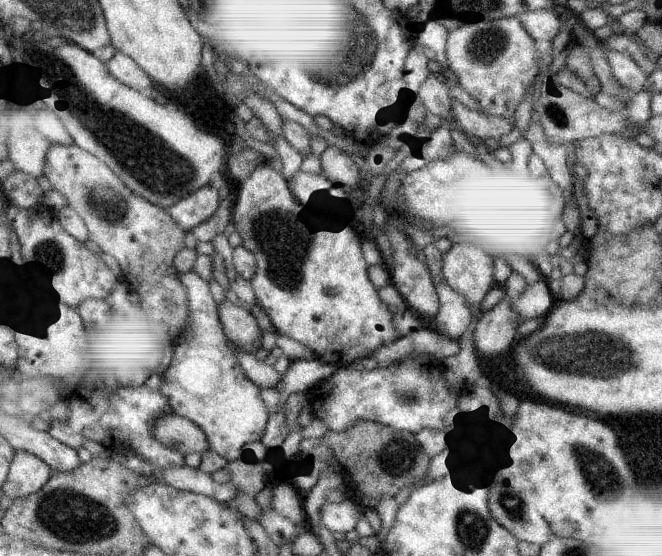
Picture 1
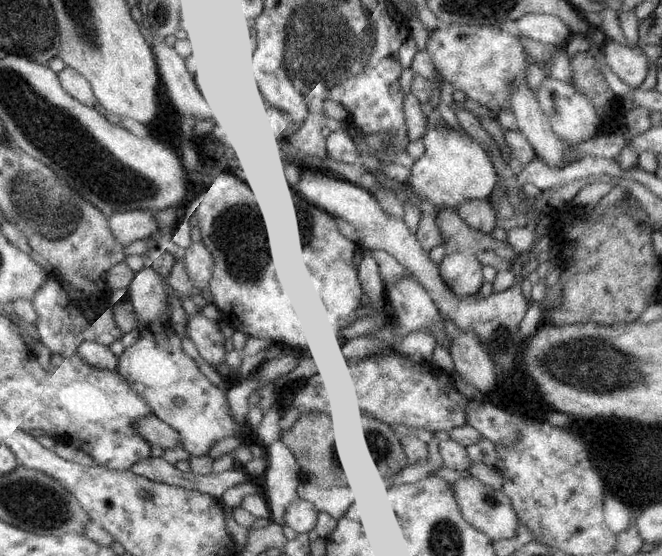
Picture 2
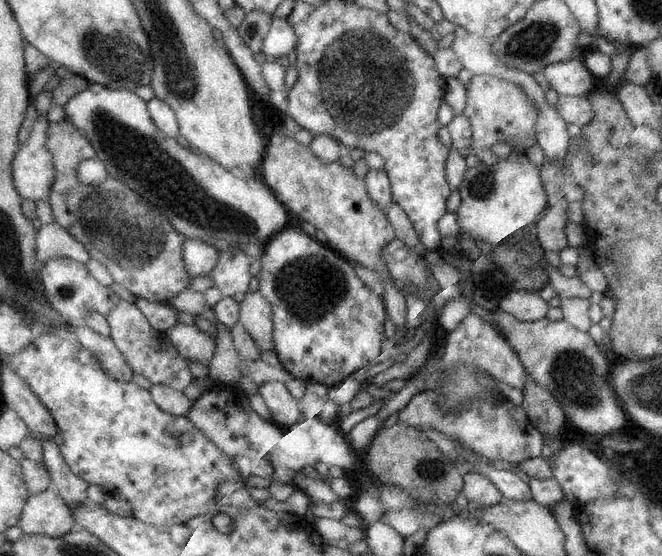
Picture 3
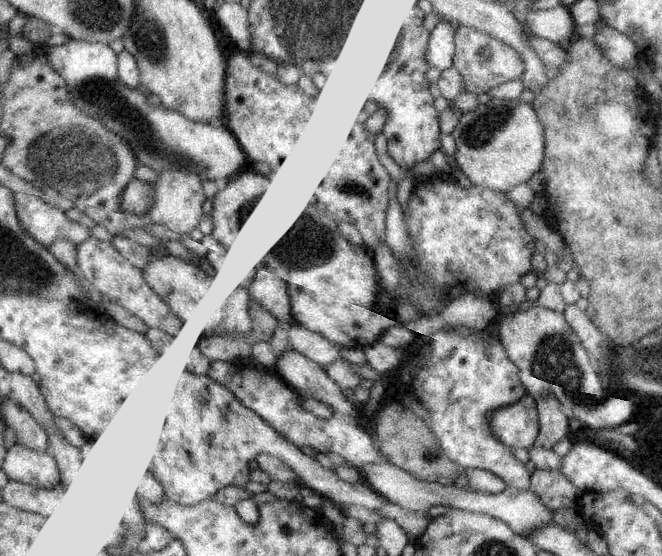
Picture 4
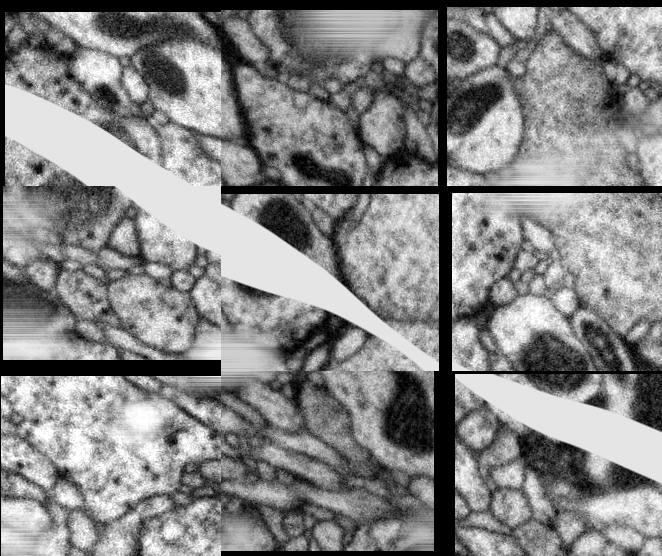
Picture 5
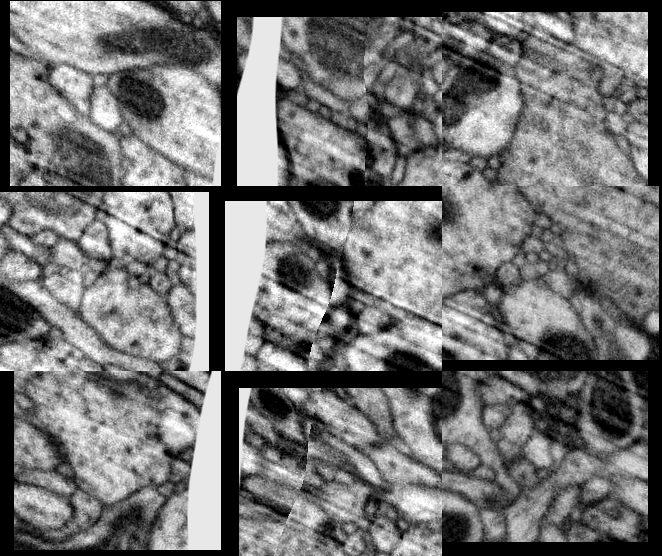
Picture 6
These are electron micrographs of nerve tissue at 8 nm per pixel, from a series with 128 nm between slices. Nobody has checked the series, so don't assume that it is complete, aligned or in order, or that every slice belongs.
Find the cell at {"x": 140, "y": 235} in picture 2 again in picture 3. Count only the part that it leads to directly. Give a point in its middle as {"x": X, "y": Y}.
{"x": 201, "y": 257}

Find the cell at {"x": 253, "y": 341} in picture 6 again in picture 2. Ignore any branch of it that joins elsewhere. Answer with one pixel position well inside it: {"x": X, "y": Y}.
{"x": 199, "y": 262}

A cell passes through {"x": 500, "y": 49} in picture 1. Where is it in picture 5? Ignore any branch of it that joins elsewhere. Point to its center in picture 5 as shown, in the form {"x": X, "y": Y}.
{"x": 459, "y": 49}

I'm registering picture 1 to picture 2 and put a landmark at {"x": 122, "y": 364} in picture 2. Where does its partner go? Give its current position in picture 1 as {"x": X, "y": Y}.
{"x": 163, "y": 372}

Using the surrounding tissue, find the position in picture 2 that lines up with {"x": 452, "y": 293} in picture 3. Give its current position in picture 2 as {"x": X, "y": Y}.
{"x": 392, "y": 264}

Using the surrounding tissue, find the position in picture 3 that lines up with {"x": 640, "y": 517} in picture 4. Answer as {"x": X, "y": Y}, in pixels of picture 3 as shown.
{"x": 643, "y": 539}

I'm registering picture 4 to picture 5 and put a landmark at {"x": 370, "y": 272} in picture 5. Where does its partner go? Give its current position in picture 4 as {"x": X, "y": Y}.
{"x": 399, "y": 281}

